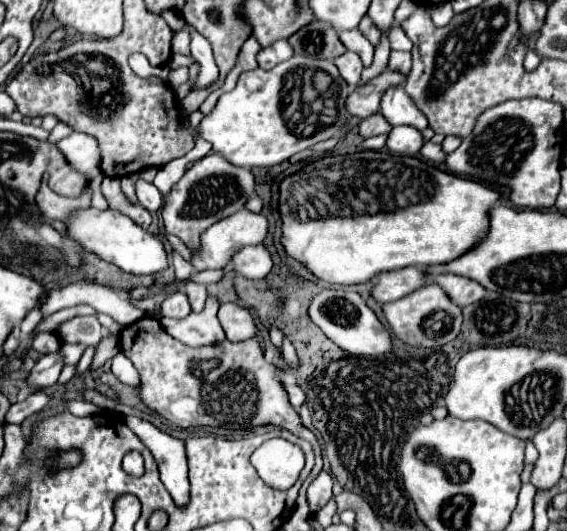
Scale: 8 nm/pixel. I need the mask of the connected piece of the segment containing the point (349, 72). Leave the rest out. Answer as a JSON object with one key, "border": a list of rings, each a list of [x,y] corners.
{"border":[[[347,51],[347,53],[339,55],[339,57],[335,57],[335,65],[337,65],[341,77],[343,77],[349,85],[357,85],[359,77],[361,77],[361,71],[363,71],[363,63],[361,63],[361,59],[359,59],[357,53]]]}

